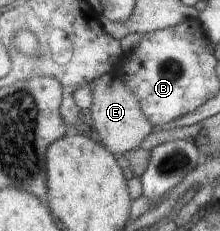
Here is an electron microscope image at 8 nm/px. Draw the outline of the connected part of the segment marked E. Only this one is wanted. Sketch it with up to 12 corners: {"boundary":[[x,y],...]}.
{"boundary":[[111,73],[90,81],[89,127],[115,156],[155,129]]}

